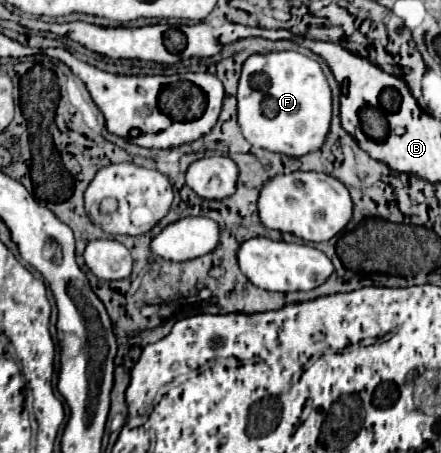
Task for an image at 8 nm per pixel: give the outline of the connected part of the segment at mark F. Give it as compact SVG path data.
M291 50L251 54L239 78L237 116L243 136L255 148L289 156L319 150L331 122L331 88L319 62Z

